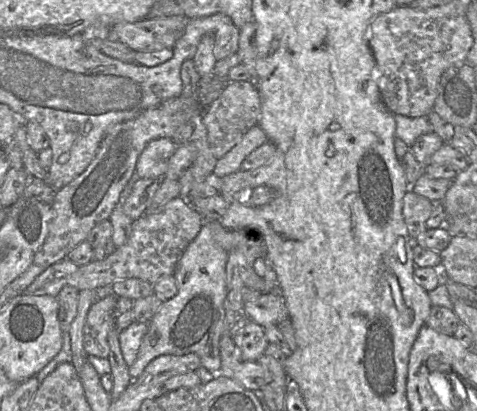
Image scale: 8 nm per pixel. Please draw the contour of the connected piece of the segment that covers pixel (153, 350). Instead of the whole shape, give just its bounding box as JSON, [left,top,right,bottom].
[128,224,228,378]

